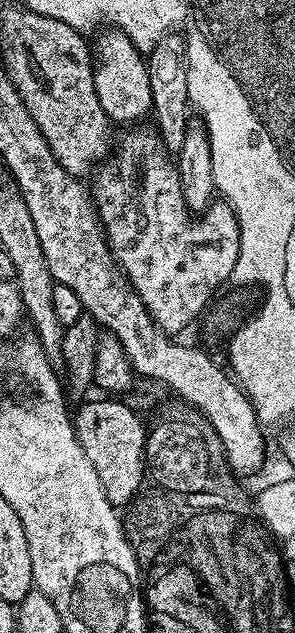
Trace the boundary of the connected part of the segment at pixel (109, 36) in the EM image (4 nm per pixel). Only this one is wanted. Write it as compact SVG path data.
M106 27L92 41L92 60L96 99L100 99L100 107L104 107L107 118L126 125L122 127L145 122L142 120L149 118L152 113L152 83L146 70L147 58L134 46L132 39L128 39L128 35L117 27Z

